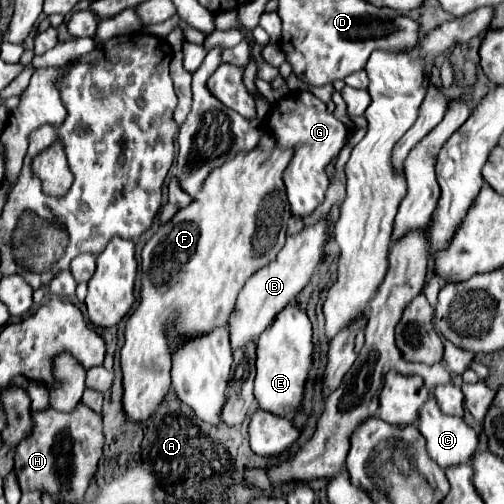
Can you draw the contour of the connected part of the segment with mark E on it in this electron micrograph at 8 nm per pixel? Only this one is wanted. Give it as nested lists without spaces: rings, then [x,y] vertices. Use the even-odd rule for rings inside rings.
[[[287,304],[273,324],[257,340],[257,376],[255,398],[259,406],[271,414],[291,416],[303,398],[303,386],[311,368],[311,322],[299,304]]]

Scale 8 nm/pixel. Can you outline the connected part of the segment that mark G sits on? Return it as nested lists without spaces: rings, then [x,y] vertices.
[[[291,92],[277,104],[273,104],[267,118],[267,126],[277,138],[281,148],[293,148],[293,160],[283,172],[283,182],[287,188],[287,200],[295,216],[309,216],[323,202],[325,190],[329,186],[329,176],[325,172],[327,164],[339,154],[347,140],[347,126],[327,112],[325,102],[309,92]]]

